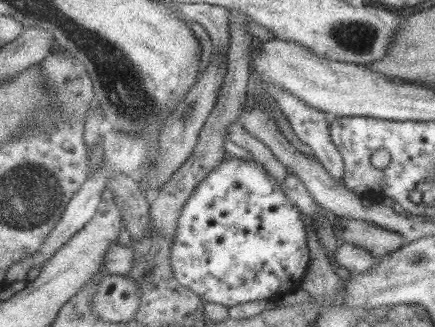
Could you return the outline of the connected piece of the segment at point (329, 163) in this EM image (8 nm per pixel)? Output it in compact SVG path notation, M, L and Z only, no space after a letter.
M262 83L261 87L277 102L277 107L279 107L283 116L285 116L285 120L289 122L295 137L309 147L315 156L314 159L327 170L327 173L329 173L329 176L331 176L333 180L337 180L339 184L343 184L343 179L341 179L341 176L343 176L343 161L338 150L332 145L329 136L328 128L330 116L313 107L309 107L309 105L299 101L298 97L289 95L285 91L278 89L275 85L266 85L266 83Z

